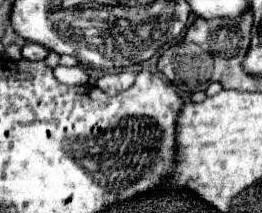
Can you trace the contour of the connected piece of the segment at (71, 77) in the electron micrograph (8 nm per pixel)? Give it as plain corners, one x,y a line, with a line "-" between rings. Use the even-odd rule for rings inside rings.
57,65
53,69
53,73
55,73
55,79
59,79
65,85
85,85
89,81
89,75
85,73
85,69
81,65
75,65
75,67

